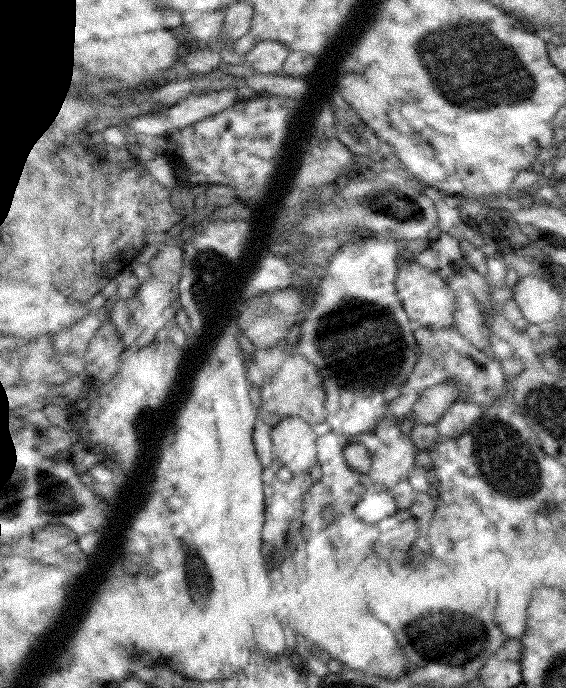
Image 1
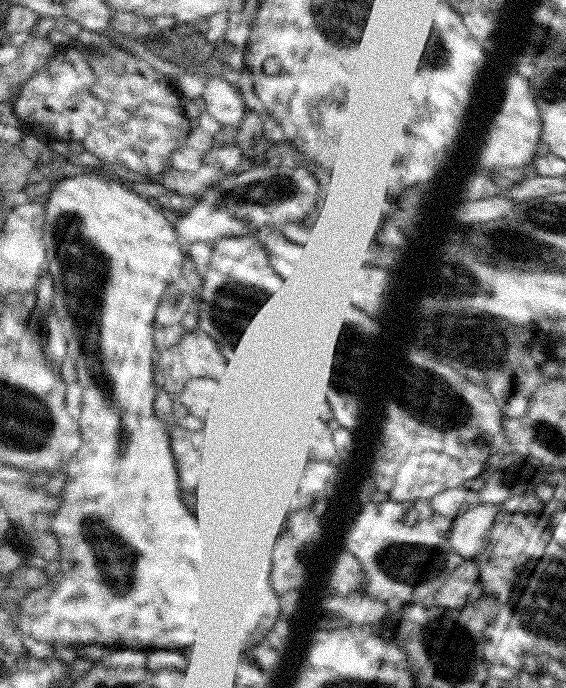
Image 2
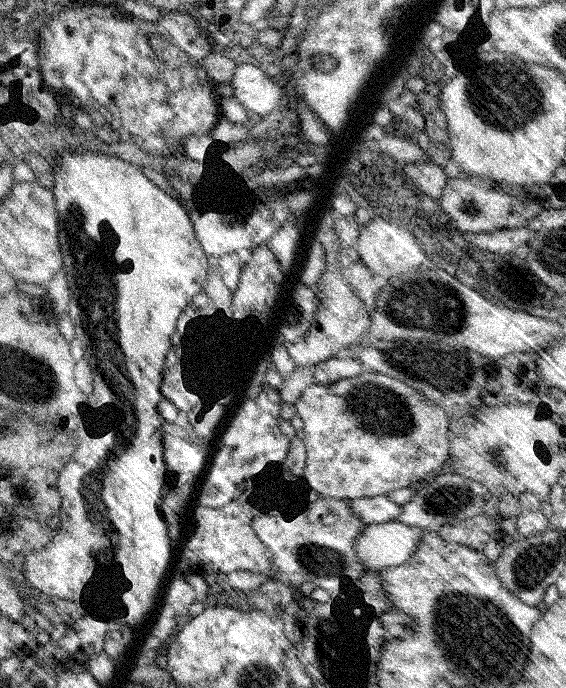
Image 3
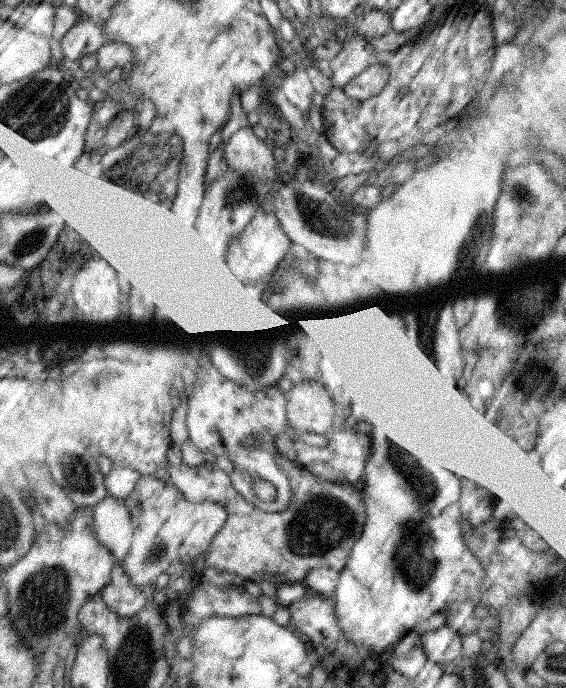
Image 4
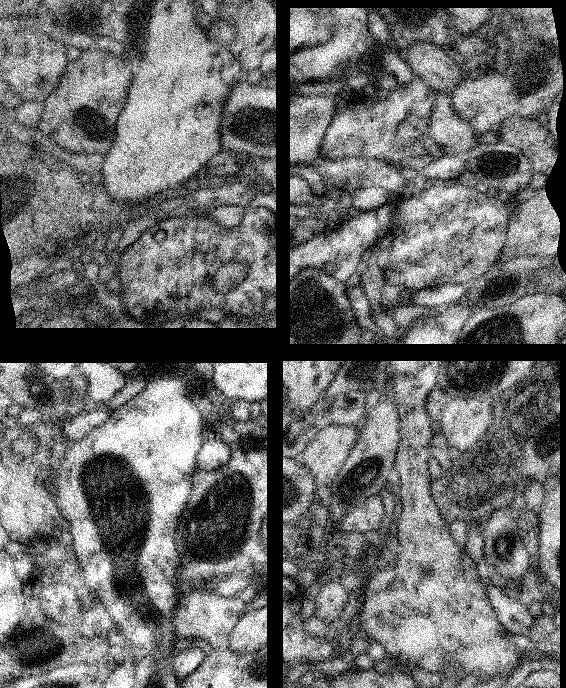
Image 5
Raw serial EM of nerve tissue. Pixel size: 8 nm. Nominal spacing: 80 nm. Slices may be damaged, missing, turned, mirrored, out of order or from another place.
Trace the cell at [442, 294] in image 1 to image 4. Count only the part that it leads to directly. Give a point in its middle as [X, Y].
[268, 242]

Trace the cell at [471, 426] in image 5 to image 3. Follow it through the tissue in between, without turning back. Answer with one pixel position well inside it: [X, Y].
[386, 251]

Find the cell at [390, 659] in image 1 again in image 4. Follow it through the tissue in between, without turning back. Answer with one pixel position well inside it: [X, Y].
[260, 546]

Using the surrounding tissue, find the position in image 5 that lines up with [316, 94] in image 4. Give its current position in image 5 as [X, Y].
[309, 613]

